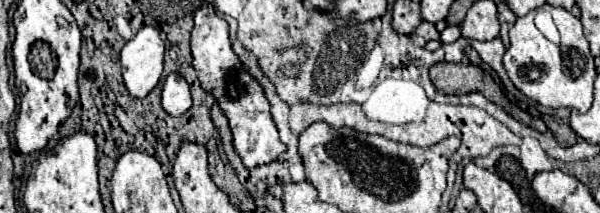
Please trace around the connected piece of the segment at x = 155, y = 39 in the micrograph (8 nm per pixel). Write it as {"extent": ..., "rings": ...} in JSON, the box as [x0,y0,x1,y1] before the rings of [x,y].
{"extent":[121,26,165,98],"rings":[[[153,26],[141,28],[121,50],[123,82],[131,96],[145,98],[163,72],[165,42]]]}

